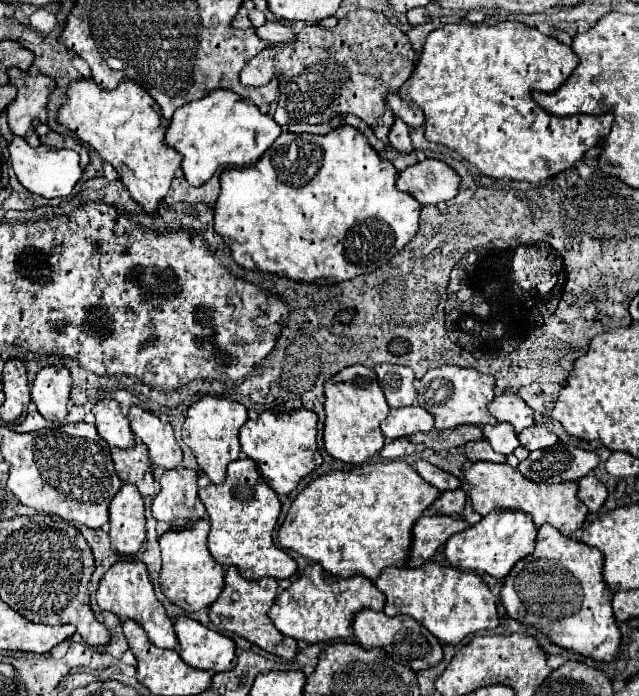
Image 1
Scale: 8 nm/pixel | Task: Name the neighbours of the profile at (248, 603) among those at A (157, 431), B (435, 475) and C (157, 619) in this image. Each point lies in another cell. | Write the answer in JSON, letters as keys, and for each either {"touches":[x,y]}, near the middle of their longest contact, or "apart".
{"A":"apart","B":"apart","C":"apart"}

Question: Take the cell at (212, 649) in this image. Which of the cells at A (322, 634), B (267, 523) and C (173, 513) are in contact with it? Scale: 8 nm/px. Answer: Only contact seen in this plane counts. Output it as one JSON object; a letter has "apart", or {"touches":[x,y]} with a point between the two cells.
{"A":"apart","B":"apart","C":"apart"}

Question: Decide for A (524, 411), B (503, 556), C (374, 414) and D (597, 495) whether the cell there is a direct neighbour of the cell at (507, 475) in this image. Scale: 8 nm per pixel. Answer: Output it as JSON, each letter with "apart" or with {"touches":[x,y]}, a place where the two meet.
{"A":"apart","B":{"touches":[517,510]},"C":"apart","D":{"touches":[579,498]}}

